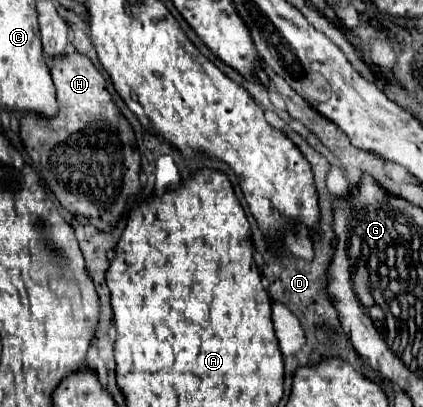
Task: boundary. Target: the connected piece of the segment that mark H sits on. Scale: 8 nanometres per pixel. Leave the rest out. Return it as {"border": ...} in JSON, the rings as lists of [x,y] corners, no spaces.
{"border":[[[77,51],[63,55],[49,63],[55,87],[57,87],[57,101],[59,101],[59,115],[55,119],[39,119],[33,113],[23,113],[21,117],[21,139],[25,149],[41,173],[61,207],[71,213],[83,225],[93,225],[95,229],[109,233],[119,219],[125,215],[125,207],[131,195],[141,193],[141,155],[135,143],[133,129],[129,121],[119,113],[115,107],[105,77],[97,71],[97,67]]]}

